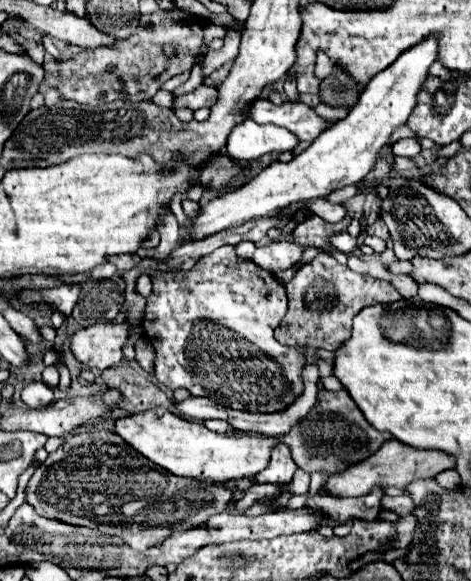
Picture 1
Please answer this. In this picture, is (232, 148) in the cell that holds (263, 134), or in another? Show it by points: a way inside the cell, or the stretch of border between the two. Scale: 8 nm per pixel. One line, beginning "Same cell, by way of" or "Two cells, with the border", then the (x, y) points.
Same cell, by way of (248, 140)

